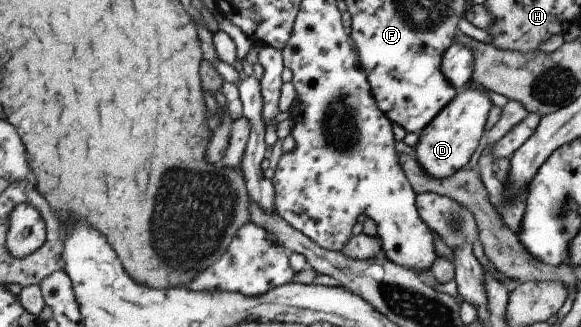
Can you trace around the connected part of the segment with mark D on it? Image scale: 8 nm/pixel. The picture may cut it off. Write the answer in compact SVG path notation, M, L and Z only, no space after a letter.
M468 87L460 90L454 103L450 103L446 109L422 132L422 139L415 148L418 161L424 165L424 169L436 177L436 179L450 179L453 175L459 174L476 155L480 149L480 139L484 139L488 129L488 119L494 109L494 101L490 93L484 87Z

